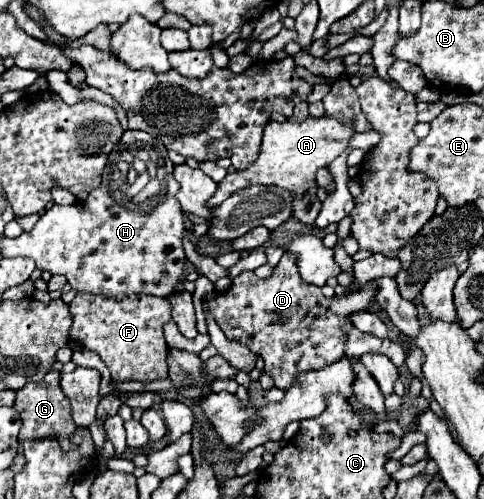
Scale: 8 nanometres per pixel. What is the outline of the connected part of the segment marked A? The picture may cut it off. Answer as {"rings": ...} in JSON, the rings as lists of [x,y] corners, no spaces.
{"rings":[[[326,114],[320,118],[308,116],[302,122],[284,122],[284,124],[270,122],[270,124],[266,124],[266,130],[264,130],[258,160],[242,172],[226,174],[226,178],[218,184],[218,190],[210,198],[208,204],[210,204],[210,208],[216,208],[232,192],[246,188],[246,186],[252,186],[252,184],[276,184],[276,186],[288,188],[296,194],[292,216],[296,220],[300,220],[302,224],[314,224],[314,220],[322,208],[322,202],[316,196],[316,190],[318,190],[316,172],[322,166],[328,166],[342,152],[346,152],[354,134],[356,134],[354,120],[344,122],[344,120],[338,120],[334,116],[326,116]]]}

